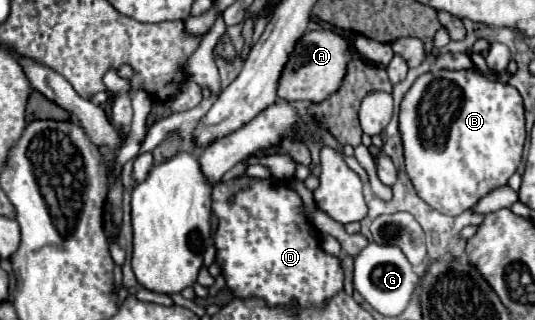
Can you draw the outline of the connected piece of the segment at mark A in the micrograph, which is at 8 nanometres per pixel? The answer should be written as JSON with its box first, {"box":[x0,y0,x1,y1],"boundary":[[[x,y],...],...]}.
{"box":[277,31,351,103],"boundary":[[[307,31],[295,45],[293,53],[289,55],[281,77],[279,77],[279,87],[277,87],[277,97],[285,101],[311,101],[311,103],[321,103],[327,99],[331,93],[337,91],[345,67],[351,59],[351,47],[349,43],[337,35],[335,31]]]}

